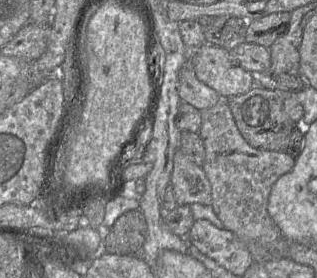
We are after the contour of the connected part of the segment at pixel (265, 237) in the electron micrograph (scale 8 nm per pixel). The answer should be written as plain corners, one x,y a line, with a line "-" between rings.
226,99
201,110
199,135
205,147
202,166
212,188
212,209
224,224
248,248
259,245
268,250
273,260
283,258
290,241
286,239
267,211
273,184
291,171
295,159
285,151
267,151
251,147
239,132

